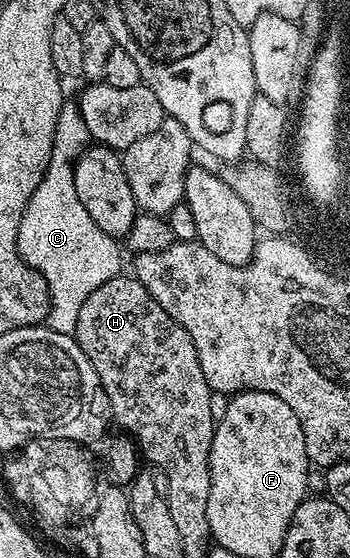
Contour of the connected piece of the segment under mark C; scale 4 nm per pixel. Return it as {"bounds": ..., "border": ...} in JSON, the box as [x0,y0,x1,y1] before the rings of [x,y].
{"bounds":[18,101,123,335],"border":[[[63,101],[56,120],[50,163],[24,208],[18,229],[18,254],[27,266],[41,274],[50,293],[48,326],[58,333],[71,335],[76,328],[76,320],[80,320],[84,300],[88,300],[100,284],[123,273],[123,247],[115,238],[96,228],[96,220],[88,216],[88,208],[84,208],[80,196],[76,196],[74,163],[91,142],[77,101]]]}

